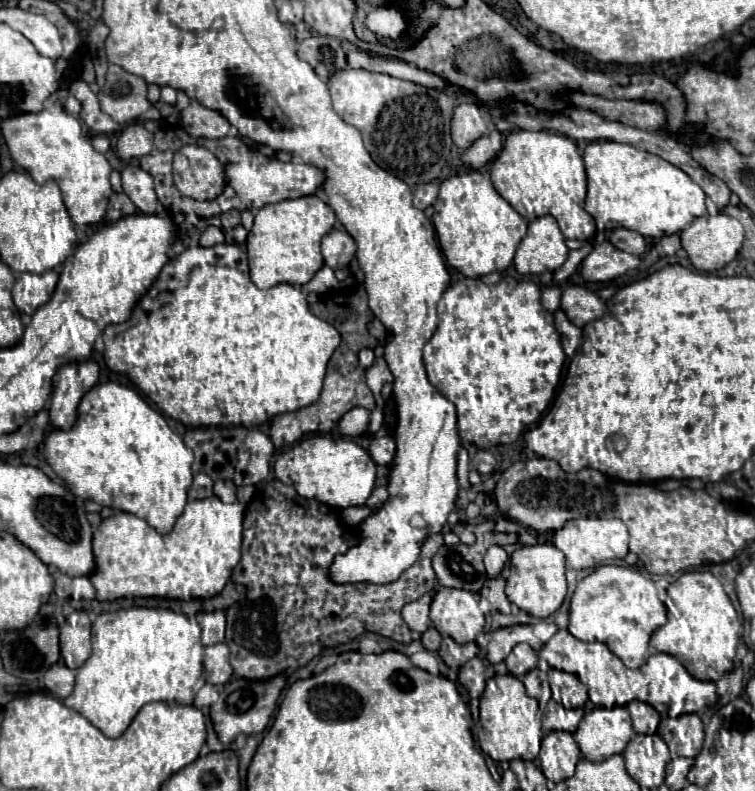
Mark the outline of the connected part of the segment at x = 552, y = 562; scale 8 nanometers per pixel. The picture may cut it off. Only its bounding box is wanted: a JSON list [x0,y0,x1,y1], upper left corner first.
[505,543,567,619]

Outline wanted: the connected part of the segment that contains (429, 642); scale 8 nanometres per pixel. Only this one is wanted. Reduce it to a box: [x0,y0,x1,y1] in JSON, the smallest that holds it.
[422,627,442,651]

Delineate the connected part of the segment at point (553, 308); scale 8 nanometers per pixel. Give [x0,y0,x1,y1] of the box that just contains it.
[542,285,561,313]

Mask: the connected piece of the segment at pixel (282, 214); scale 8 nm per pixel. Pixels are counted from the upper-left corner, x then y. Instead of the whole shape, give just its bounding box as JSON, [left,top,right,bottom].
[248,195,334,289]

